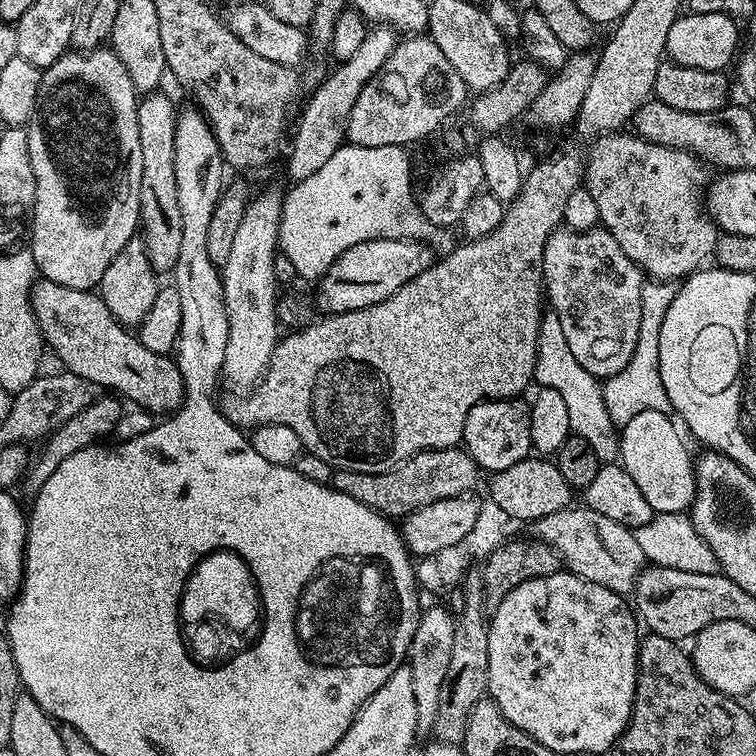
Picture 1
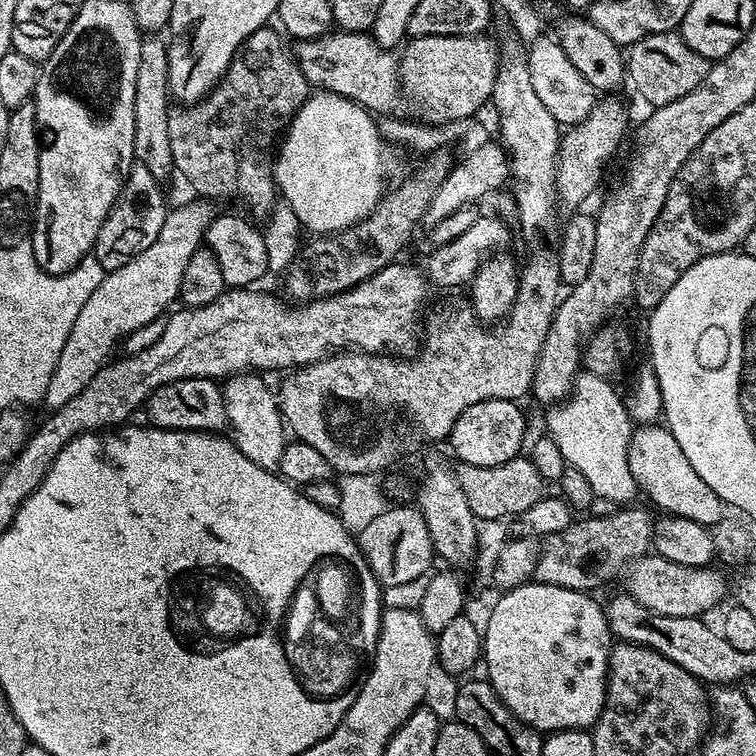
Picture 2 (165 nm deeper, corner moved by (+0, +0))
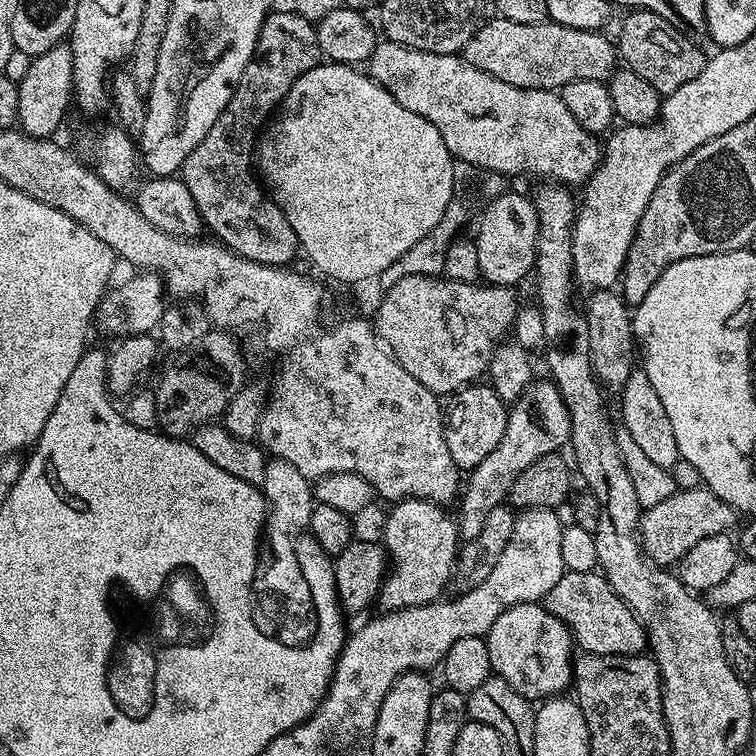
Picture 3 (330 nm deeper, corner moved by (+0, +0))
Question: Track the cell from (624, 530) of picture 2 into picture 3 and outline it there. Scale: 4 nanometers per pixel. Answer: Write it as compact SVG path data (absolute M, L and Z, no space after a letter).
M706 487L682 488L674 491L656 506L643 509L640 513L638 535L644 555L654 564L661 566L679 565L683 556L704 538L731 533L732 523L738 519L732 508L718 494Z

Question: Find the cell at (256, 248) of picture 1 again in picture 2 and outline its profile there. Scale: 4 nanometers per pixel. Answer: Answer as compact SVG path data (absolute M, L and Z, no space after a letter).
M237 374L227 377L223 385L225 412L228 415L227 427L230 429L230 439L250 462L269 470L280 467L282 450L286 443L286 425L280 415L280 402L275 391L264 385L260 374Z

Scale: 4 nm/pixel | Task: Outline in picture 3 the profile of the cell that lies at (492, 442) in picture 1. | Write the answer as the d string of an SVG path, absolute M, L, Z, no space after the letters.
M473 382L467 388L461 388L451 397L452 405L447 405L444 417L444 437L446 447L450 450L450 458L462 470L471 470L483 462L485 458L502 442L502 434L506 434L509 405L487 382Z

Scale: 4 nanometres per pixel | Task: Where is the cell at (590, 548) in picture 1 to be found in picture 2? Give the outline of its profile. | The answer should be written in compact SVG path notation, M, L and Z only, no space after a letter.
M649 554L634 561L627 569L627 595L633 596L646 610L663 616L698 616L703 617L724 596L724 576L715 572L715 567L678 565L677 562Z

